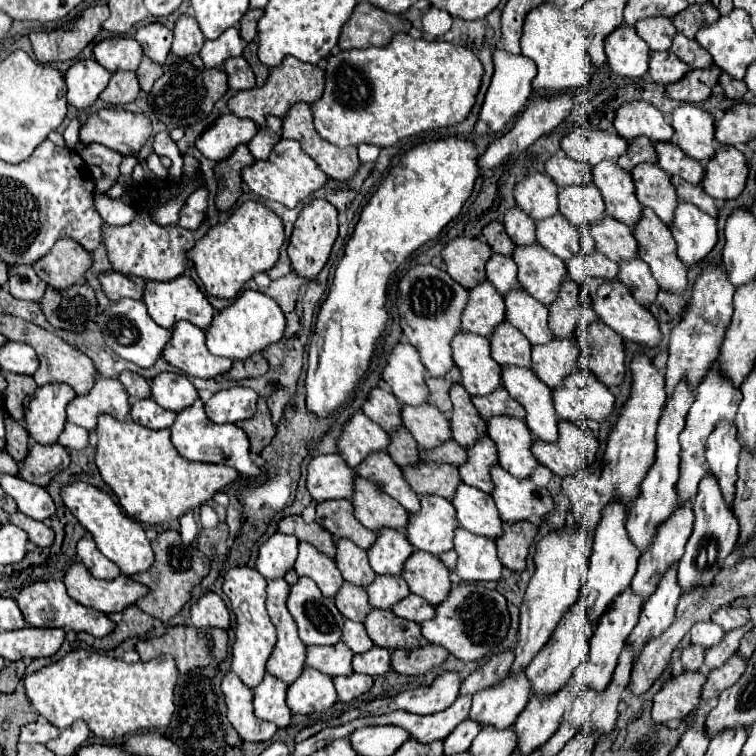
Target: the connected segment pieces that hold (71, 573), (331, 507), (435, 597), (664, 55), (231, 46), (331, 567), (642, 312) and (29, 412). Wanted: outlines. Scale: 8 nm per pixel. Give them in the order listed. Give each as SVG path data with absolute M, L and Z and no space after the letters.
M73 562L69 570L63 576L63 584L67 588L67 594L93 610L99 612L121 612L127 608L127 604L135 604L137 598L145 596L149 590L147 586L129 580L127 576L117 576L113 580L99 580L91 576L91 572L85 568L83 562Z
M325 500L317 504L317 524L333 534L333 538L349 538L359 548L375 542L375 532L367 530L355 516L349 500Z
M415 550L415 556L409 556L401 570L401 578L413 594L425 598L433 606L445 600L451 590L447 566L437 556L423 550Z
M651 52L649 58L649 74L657 84L673 84L683 74L687 74L687 64L683 64L673 52Z
M227 28L219 38L215 40L205 40L199 56L207 68L221 68L223 60L231 56L241 56L245 44L239 36L237 28Z
M299 542L299 556L295 560L295 570L299 576L307 576L315 580L315 584L327 598L333 598L343 584L343 576L335 560L315 550L307 542Z
M589 276L585 280L585 284L581 286L581 290L585 290L581 294L581 298L589 298L591 310L609 326L613 328L621 338L631 340L631 342L639 342L645 346L655 346L661 340L661 332L659 332L659 324L653 318L653 314L641 306L631 292L627 292L627 288L623 288L623 284L619 284L619 280L605 280L605 278L593 278Z
M45 384L45 386L37 386L37 390L25 398L23 406L25 406L25 428L29 432L29 436L39 442L39 444L55 444L65 422L67 422L67 414L65 408L71 400L73 390L67 384Z

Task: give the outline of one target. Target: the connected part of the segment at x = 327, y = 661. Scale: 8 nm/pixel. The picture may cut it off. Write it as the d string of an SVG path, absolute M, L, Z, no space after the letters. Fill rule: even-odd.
M337 642L333 646L307 646L305 666L315 668L327 676L347 676L353 672L351 658L353 652L343 642Z

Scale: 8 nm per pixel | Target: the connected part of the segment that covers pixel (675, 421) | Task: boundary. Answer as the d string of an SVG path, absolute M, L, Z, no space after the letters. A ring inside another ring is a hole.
M683 380L677 384L675 392L671 394L671 398L667 400L661 420L659 420L659 428L657 428L657 436L655 436L655 462L649 466L643 482L639 484L639 496L633 500L631 510L627 514L627 532L633 540L633 544L643 552L647 548L647 544L651 542L651 538L657 532L657 526L671 516L671 512L675 510L679 498L675 492L675 484L679 480L679 434L685 428L685 418L687 412L691 408L695 400L695 394L689 390L687 384L683 384Z

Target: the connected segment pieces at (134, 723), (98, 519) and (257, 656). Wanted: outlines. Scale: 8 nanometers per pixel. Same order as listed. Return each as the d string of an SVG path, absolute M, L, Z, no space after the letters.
M71 650L61 660L25 676L25 692L35 706L35 710L47 718L59 730L69 728L75 720L87 722L89 730L105 740L123 738L125 734L137 734L149 728L165 728L175 710L173 688L177 682L177 668L171 656L159 656L149 662L127 664L119 658L111 658L93 650Z
M71 482L61 488L61 498L63 498L63 504L71 510L71 514L79 520L79 524L87 532L91 532L91 536L97 542L97 548L111 562L115 562L123 574L131 576L135 572L143 572L143 570L151 568L155 558L153 558L151 544L145 536L145 530L141 528L141 524L137 520L123 514L121 508L113 502L113 498L109 494L101 492L99 488L95 488L91 484L85 484L85 482Z
M235 566L223 576L223 592L227 594L235 612L235 640L231 670L249 686L255 688L265 676L265 664L271 648L275 646L275 626L265 610L265 586L267 580L251 566Z

